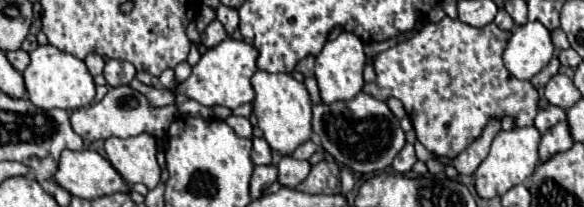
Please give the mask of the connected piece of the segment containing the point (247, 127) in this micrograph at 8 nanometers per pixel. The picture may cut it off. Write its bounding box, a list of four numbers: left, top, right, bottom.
[225,115,253,139]

